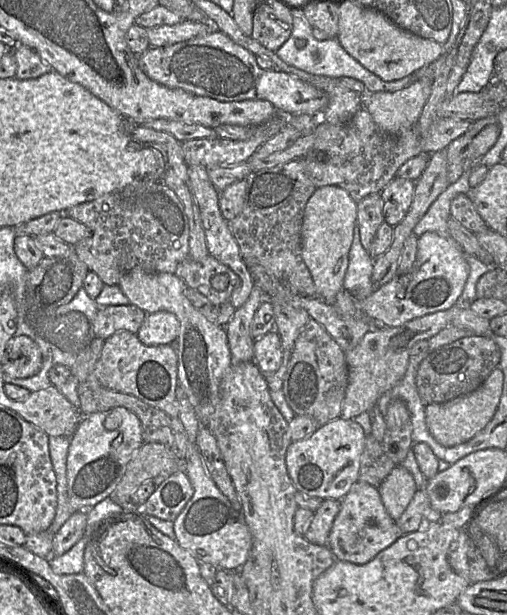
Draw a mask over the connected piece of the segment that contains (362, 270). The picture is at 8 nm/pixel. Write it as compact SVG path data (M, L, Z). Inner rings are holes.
M356 221L343 287L357 300L368 297L376 288L372 282L373 261L369 252L362 246Z

